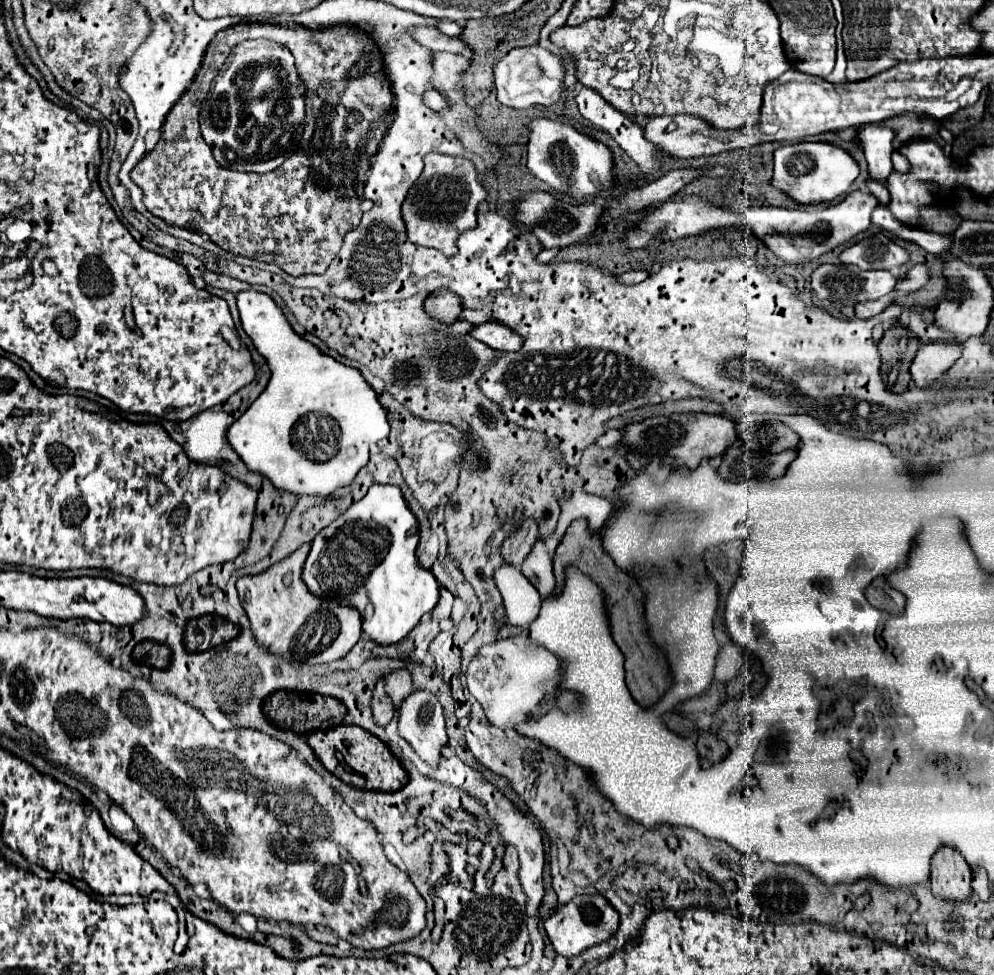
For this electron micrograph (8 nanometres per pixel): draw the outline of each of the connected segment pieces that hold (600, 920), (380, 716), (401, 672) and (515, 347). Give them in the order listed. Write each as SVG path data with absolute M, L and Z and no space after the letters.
M579 895L575 897L575 901L561 905L555 911L555 915L551 915L545 921L545 931L555 951L563 957L577 957L583 949L589 949L613 937L617 929L619 929L619 913L613 909L613 905L607 899L599 895Z
M383 695L383 697L373 697L371 709L373 709L375 721L377 721L381 727L385 727L385 725L391 721L393 713L395 713L395 705L391 703L391 699L389 699L387 695Z
M397 669L385 675L385 691L393 699L395 705L399 705L409 693L413 693L413 683L411 683L411 673L407 669Z
M497 321L475 325L473 337L483 341L485 345L489 345L495 351L519 351L523 345L521 335L517 335L511 327L497 323Z

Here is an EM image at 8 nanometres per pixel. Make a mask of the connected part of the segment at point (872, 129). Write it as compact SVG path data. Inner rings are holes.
M875 123L859 125L857 131L859 147L863 149L869 163L869 175L881 185L885 185L887 175L893 171L893 163L891 163L893 139L895 139L895 131L891 127L883 127Z

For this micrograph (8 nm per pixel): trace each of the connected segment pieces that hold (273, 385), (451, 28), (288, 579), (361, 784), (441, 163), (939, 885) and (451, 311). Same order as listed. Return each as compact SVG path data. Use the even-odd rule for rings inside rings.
M253 289L239 291L237 307L245 333L253 339L257 351L267 359L271 379L265 391L251 403L251 407L229 427L227 439L245 465L251 471L265 475L275 487L295 495L327 497L337 487L351 483L357 471L369 461L369 445L389 435L385 409L359 369L335 361L297 335L283 311L267 293Z
M442 20L438 25L438 30L445 35L459 37L461 31L463 31L463 25L459 25L459 23L453 21Z
M305 543L263 573L237 579L237 593L251 621L251 631L257 643L295 665L337 661L345 657L361 637L361 617L357 609L329 599L319 599L311 595L303 583L301 571L309 555L309 547L311 545Z
M339 725L329 731L315 731L307 737L311 749L317 759L339 779L359 789L375 789L375 791L399 791L409 783L409 775L401 761L379 741L375 735L367 733L357 725Z
M429 153L425 169L411 187L403 203L403 219L407 237L415 245L439 249L445 255L455 255L455 237L463 229L477 225L477 207L485 201L487 191L479 181L475 165L465 157L451 157L443 153Z
M953 847L937 849L931 859L931 891L937 897L967 899L971 895L971 867Z
M437 289L425 299L425 309L427 309L427 313L431 313L431 317L437 317L441 323L451 325L459 319L463 305L461 305L461 299L457 297L457 293L449 291L449 289Z

